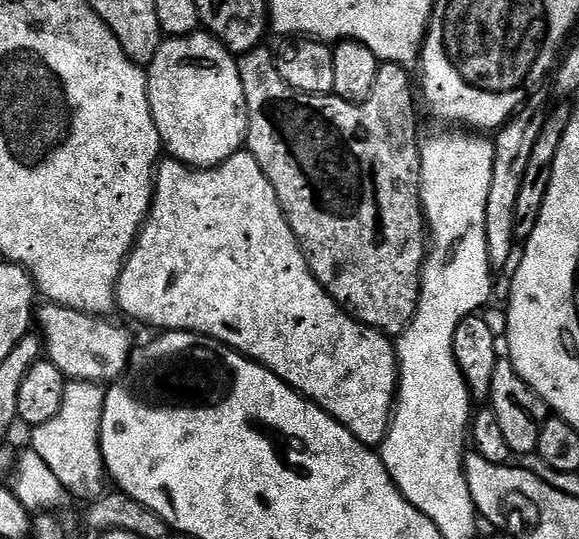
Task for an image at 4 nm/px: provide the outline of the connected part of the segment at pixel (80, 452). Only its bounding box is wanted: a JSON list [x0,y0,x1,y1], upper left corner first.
[30,381,106,504]

